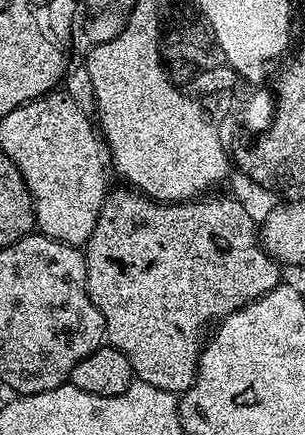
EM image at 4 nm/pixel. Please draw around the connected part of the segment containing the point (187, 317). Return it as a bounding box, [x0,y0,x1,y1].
[84,189,279,396]

